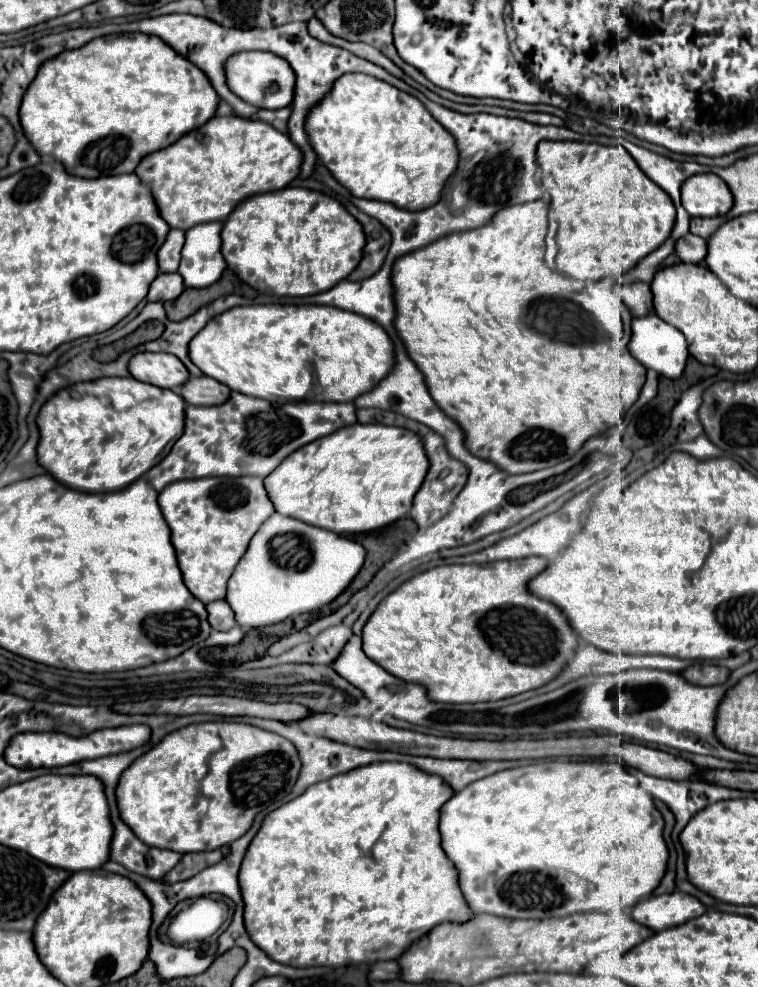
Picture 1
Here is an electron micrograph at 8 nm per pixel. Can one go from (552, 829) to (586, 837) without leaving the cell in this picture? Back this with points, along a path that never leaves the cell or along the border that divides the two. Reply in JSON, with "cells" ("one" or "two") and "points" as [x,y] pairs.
{"cells":"one","points":[[564,827],[583,836]]}

